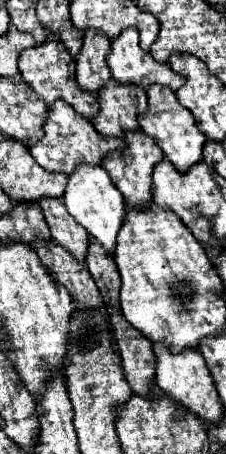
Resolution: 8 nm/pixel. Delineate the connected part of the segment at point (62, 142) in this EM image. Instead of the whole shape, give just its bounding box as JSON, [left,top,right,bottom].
[29,101,125,175]

